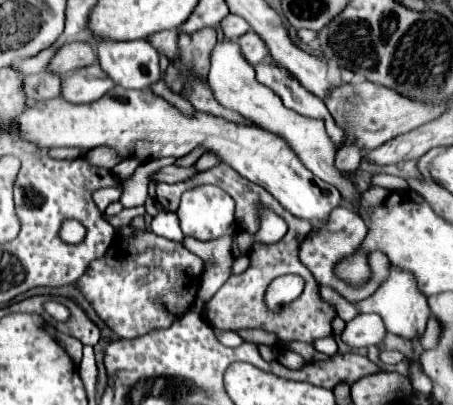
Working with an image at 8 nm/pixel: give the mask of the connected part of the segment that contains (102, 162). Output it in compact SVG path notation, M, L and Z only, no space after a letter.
M94 148L82 158L86 158L90 164L96 164L98 168L114 168L124 160L118 156L118 152L114 152L114 148Z

